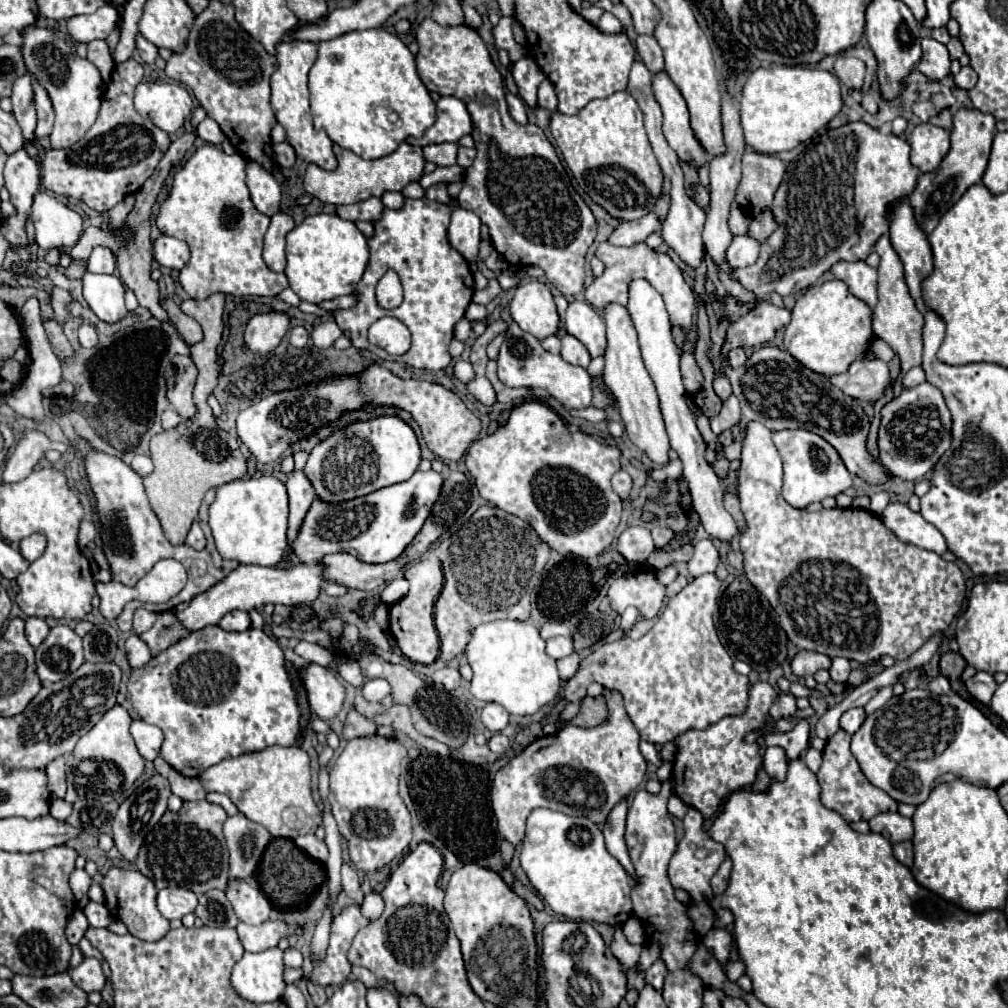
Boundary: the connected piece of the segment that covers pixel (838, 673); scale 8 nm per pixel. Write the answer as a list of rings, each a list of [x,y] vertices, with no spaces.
[[[843,657],[833,659],[833,665],[831,665],[831,669],[829,669],[831,681],[845,685],[847,679],[849,679],[849,673],[851,673],[851,663],[849,663],[847,659],[843,659]]]

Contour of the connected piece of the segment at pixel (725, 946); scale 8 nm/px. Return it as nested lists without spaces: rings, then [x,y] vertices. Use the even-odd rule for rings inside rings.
[[[711,929],[703,937],[703,943],[713,951],[713,955],[719,959],[721,965],[727,965],[729,951],[731,951],[731,935],[725,929]]]

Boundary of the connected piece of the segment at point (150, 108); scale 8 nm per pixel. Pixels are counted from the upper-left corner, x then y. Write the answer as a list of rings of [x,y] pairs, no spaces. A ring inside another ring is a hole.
[[[143,81],[135,87],[135,111],[153,121],[157,127],[161,127],[167,133],[177,133],[185,119],[191,117],[193,111],[193,101],[191,95],[187,93],[187,89],[181,83],[153,83],[153,81]]]

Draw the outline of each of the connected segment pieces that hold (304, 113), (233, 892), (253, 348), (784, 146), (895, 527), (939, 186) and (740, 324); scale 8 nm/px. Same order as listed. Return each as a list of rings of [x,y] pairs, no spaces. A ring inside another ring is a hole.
[[[287,41],[277,45],[277,69],[271,75],[271,107],[277,121],[285,127],[285,135],[289,145],[295,149],[297,157],[307,163],[315,163],[321,169],[335,169],[337,159],[333,155],[333,143],[323,131],[315,131],[313,113],[309,107],[309,89],[307,89],[307,73],[317,59],[317,45],[309,41]]]
[[[229,879],[225,895],[231,901],[231,907],[239,921],[249,925],[261,925],[263,921],[269,919],[271,903],[267,901],[267,897],[263,897],[263,893],[259,893],[259,885],[255,879],[247,881]]]
[[[279,311],[251,317],[243,335],[245,349],[255,355],[271,353],[271,349],[275,349],[285,337],[287,327],[289,327],[289,317]]]
[[[785,65],[759,67],[751,73],[741,93],[741,127],[745,131],[745,143],[763,155],[791,151],[825,127],[841,111],[841,105],[839,81],[827,71]]]
[[[889,503],[881,513],[881,521],[905,543],[927,551],[935,551],[939,555],[947,551],[945,537],[939,533],[939,529],[925,521],[921,513],[911,511],[903,503]]]
[[[963,107],[953,115],[949,153],[943,157],[937,171],[923,173],[919,177],[913,193],[909,195],[909,203],[913,205],[915,217],[925,233],[931,233],[935,229],[935,225],[939,223],[939,219],[943,217],[943,213],[947,213],[947,209],[951,209],[951,205],[955,205],[955,201],[959,201],[959,197],[971,185],[981,181],[981,177],[987,169],[993,135],[995,135],[995,117],[991,113]]]
[[[771,301],[753,305],[747,315],[727,329],[721,357],[727,355],[733,347],[759,347],[765,341],[771,341],[777,329],[785,327],[789,321],[791,311],[787,307],[775,307]]]

